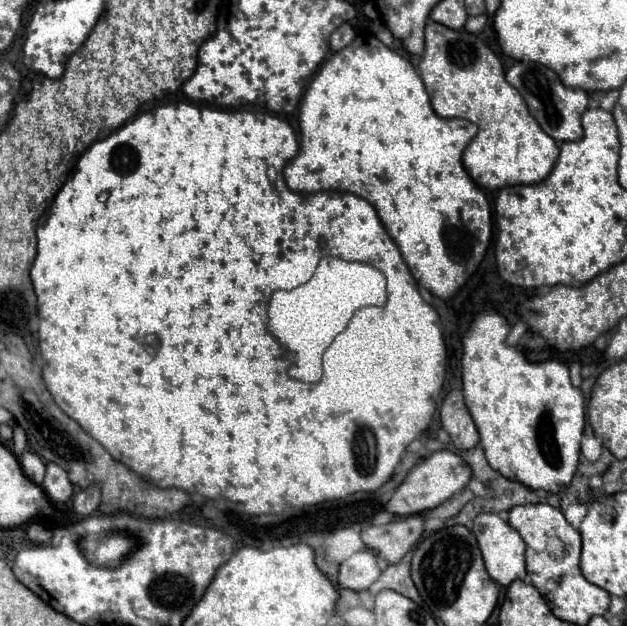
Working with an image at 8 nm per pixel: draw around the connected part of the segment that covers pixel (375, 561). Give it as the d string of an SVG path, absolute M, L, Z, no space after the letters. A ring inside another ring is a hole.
M369 548L353 554L341 564L339 586L351 590L367 590L381 576L379 562L379 554Z

